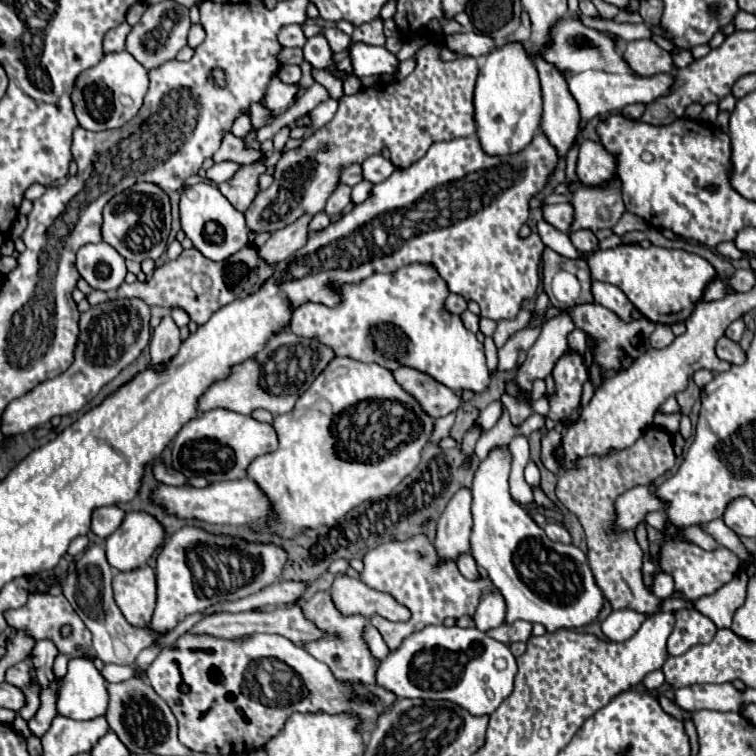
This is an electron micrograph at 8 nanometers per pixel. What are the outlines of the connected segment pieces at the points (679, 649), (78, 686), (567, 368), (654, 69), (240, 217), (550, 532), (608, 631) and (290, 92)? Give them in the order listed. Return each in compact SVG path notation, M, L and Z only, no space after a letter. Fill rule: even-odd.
M695 609L675 611L675 627L667 641L669 655L681 655L689 647L699 643L709 643L715 635L715 625L709 617Z
M93 655L73 657L57 695L57 713L71 719L93 719L107 711L107 703L107 681L93 665Z
M575 349L565 351L553 367L551 375L555 381L555 393L547 395L549 417L553 421L571 423L579 417L582 406L578 405L581 401L583 383L585 379L589 379L585 357Z
M653 39L629 41L623 53L627 65L639 77L651 77L657 73L673 71L673 61L667 51L663 51Z
M197 183L183 189L181 201L179 201L179 219L181 219L181 229L193 241L193 247L211 261L225 261L233 253L249 245L247 241L249 231L245 225L245 215L233 209L233 205L221 195L217 187L211 187L207 183ZM209 221L215 221L221 227L221 231L215 235L205 235L205 223Z
M549 523L549 525L545 527L545 533L547 533L547 537L553 539L553 541L571 543L571 535L569 535L569 531L567 531L563 525L559 525L559 523Z
M630 609L613 610L602 622L601 630L613 642L623 642L632 637L649 614Z
M275 73L267 85L265 97L261 101L261 105L269 111L271 117L279 117L285 111L289 111L295 105L295 97L299 93L299 85L287 85L279 79L279 73Z

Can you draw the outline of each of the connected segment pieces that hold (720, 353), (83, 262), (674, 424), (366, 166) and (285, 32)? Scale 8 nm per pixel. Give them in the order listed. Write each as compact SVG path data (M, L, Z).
M721 337L717 341L717 357L725 359L725 361L729 361L733 365L743 365L745 363L745 351L741 349L741 345L727 339L727 337Z
M101 243L83 245L77 251L79 275L95 291L117 291L127 275L125 259L111 247Z
M657 413L655 415L655 423L659 427L663 427L665 431L669 431L669 433L677 433L679 431L679 415L661 415L661 413Z
M373 155L363 163L363 177L371 183L385 181L393 171L395 171L395 165L381 155Z
M285 25L285 27L281 27L277 39L279 39L279 45L283 45L283 47L303 47L305 41L307 41L305 35L303 35L301 25Z

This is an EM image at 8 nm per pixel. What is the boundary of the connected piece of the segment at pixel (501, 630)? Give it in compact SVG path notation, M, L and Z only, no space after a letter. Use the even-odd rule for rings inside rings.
M515 621L513 625L501 625L497 629L487 631L489 637L501 641L501 643L515 643L515 641L527 641L531 637L531 623L529 621Z

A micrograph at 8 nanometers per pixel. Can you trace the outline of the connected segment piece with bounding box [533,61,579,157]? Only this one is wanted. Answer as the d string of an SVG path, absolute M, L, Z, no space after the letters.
M533 61L543 89L543 119L541 129L547 133L561 157L567 155L573 137L579 129L577 101L565 85L565 77L549 65L549 61Z

